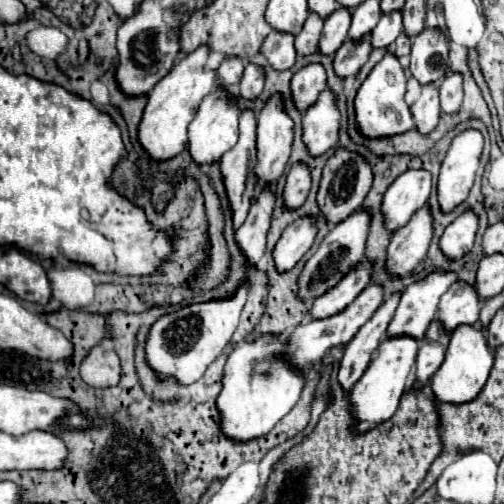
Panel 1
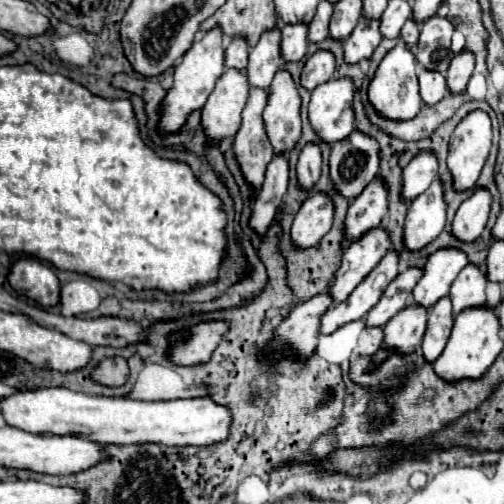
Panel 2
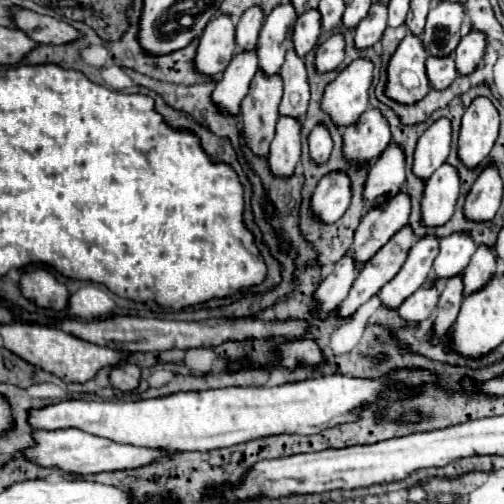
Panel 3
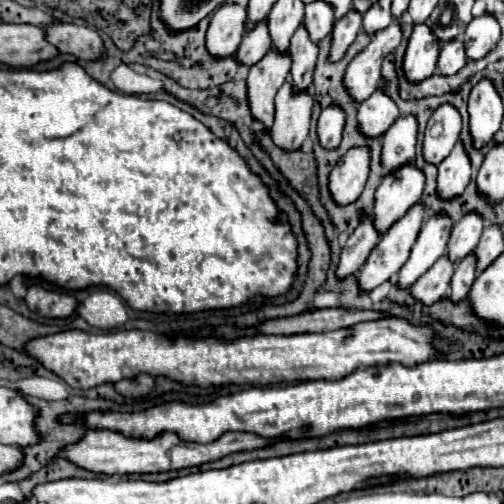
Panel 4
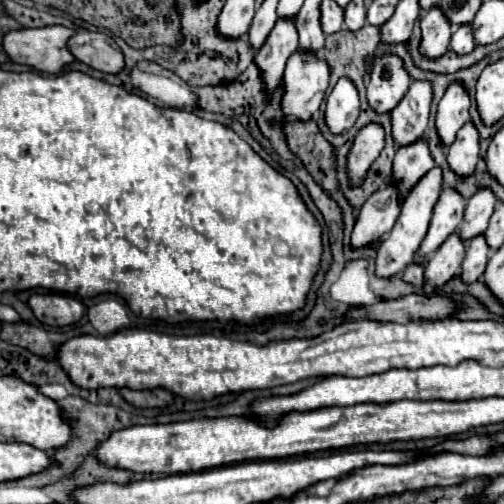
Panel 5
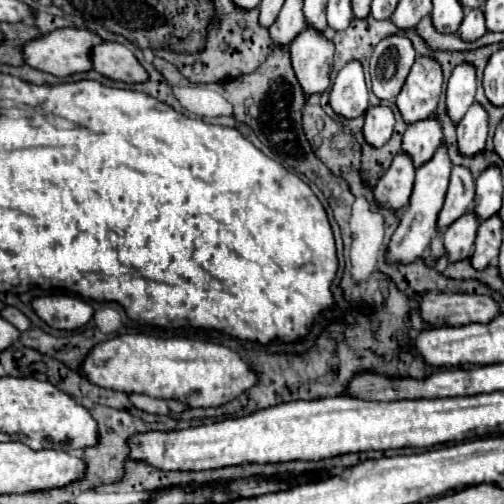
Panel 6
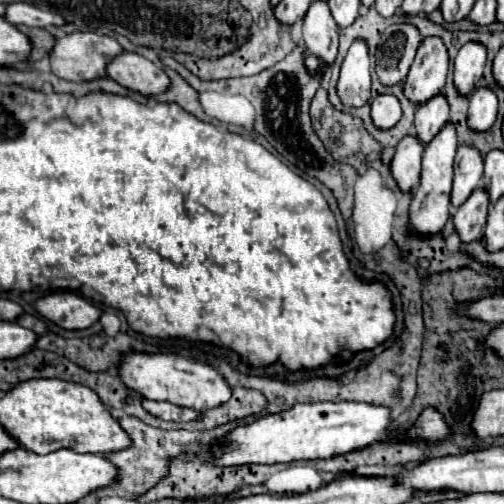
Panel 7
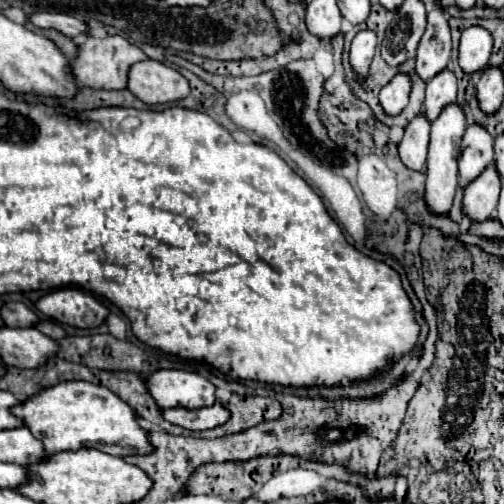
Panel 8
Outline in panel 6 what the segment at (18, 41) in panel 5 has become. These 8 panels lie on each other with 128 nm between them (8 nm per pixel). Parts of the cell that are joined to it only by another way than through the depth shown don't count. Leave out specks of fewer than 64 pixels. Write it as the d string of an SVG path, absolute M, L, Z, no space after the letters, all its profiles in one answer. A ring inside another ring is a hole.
M62 28L62 30L54 30L38 40L32 40L26 44L24 48L24 58L26 64L30 64L36 70L54 74L54 76L70 76L70 74L78 74L78 72L88 72L92 68L92 50L96 44L102 44L104 40L90 32L90 30L82 30L82 28Z

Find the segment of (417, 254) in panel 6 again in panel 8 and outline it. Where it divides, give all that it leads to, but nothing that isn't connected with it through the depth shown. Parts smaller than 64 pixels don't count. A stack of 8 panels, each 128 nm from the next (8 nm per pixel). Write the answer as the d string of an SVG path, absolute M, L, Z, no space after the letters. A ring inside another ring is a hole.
M448 104L440 116L432 122L432 134L430 134L430 150L428 150L428 162L426 162L426 202L434 214L448 214L454 192L458 186L458 154L460 154L460 140L466 130L466 114L460 104Z

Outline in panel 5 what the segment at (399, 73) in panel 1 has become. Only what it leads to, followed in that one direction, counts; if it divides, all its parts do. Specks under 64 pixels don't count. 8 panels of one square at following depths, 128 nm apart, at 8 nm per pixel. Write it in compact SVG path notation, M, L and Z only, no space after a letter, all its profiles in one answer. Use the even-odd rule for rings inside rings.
M434 6L428 12L424 12L420 20L420 28L422 28L420 52L424 56L436 58L440 56L440 52L448 50L452 38L452 24L448 22L440 6Z

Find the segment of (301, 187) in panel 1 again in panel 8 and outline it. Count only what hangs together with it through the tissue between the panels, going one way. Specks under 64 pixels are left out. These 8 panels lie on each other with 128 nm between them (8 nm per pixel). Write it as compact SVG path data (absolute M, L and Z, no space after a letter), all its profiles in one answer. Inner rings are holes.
M362 30L354 36L350 46L350 62L360 76L368 74L374 50L376 50L376 32Z

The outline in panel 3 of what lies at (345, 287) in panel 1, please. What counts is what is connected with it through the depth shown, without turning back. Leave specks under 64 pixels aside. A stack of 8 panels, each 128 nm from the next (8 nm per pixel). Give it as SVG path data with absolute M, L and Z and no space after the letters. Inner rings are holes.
M398 192L384 204L370 208L354 236L352 250L356 252L356 262L368 262L402 226L406 226L410 208L412 204L406 192Z

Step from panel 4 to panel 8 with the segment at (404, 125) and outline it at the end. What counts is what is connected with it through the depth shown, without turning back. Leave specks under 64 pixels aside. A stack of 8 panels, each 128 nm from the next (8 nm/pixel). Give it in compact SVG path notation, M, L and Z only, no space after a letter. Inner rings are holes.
M436 6L428 14L428 26L426 32L418 44L416 54L416 72L420 78L430 80L440 72L440 68L446 68L450 60L450 26L448 18L444 16L444 8Z

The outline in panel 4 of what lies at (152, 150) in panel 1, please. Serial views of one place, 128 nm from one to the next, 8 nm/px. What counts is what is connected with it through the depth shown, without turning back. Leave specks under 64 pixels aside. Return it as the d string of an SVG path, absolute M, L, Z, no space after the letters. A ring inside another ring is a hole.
M222 4L208 26L206 44L212 56L232 56L238 50L240 40L246 32L246 6L240 4Z

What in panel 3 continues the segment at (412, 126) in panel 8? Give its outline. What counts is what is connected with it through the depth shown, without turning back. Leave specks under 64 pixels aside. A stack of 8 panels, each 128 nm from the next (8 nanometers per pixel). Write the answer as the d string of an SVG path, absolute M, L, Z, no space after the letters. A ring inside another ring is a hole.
M352 254L342 256L332 272L320 282L318 290L316 290L316 300L318 300L318 310L316 316L318 318L326 318L330 310L334 310L338 304L342 304L342 300L348 296L354 280L358 276L358 268L356 268L356 260Z

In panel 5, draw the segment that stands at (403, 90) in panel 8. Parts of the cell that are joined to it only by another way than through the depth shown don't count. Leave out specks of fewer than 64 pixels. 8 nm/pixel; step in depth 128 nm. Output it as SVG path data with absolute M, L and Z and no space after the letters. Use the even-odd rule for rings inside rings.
M370 122L358 132L348 154L348 176L352 184L360 184L360 180L364 180L364 172L368 172L372 160L376 160L384 148L384 136L384 126L380 122Z

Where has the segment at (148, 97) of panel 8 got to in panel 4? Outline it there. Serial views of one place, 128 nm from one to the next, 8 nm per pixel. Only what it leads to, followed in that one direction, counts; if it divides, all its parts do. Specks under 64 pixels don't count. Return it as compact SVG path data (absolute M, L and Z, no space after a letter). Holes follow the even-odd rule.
M54 22L44 26L46 40L54 44L60 52L72 54L82 60L100 60L104 56L104 42L100 34L88 26Z

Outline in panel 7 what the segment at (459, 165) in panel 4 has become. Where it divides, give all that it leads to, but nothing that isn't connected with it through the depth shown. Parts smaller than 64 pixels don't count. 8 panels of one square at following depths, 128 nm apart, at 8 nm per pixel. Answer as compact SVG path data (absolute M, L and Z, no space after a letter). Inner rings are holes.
M476 88L470 96L468 108L468 126L472 130L488 130L496 122L498 98L490 88Z

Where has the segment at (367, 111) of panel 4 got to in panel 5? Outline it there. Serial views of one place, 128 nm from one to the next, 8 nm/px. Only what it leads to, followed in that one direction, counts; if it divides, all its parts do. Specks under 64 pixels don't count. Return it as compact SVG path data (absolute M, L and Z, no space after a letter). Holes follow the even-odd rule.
M386 54L374 60L368 78L368 102L376 112L390 112L408 90L412 82L410 74L404 70L404 62L396 54Z

